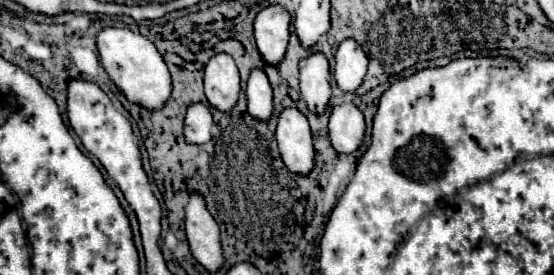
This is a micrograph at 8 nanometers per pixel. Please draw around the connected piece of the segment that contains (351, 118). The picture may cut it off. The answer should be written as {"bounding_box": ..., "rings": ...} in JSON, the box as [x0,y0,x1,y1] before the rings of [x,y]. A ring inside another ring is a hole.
{"bounding_box":[329,104,365,154],"rings":[[[341,104],[331,110],[329,138],[339,154],[353,154],[363,146],[365,120],[355,104]]]}

